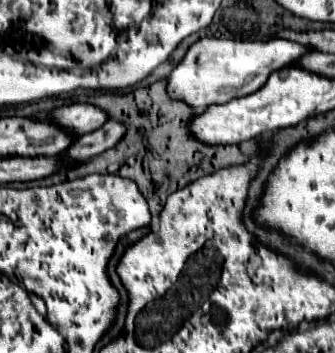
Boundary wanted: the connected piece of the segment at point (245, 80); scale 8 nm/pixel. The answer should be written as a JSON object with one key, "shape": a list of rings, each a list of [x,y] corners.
{"shape":[[[200,39],[194,43],[180,65],[172,71],[168,81],[168,93],[174,99],[186,101],[190,107],[202,111],[210,105],[228,103],[230,99],[256,93],[264,85],[272,71],[296,63],[302,55],[314,51],[288,39],[266,39],[266,41],[236,41],[236,39]]]}

